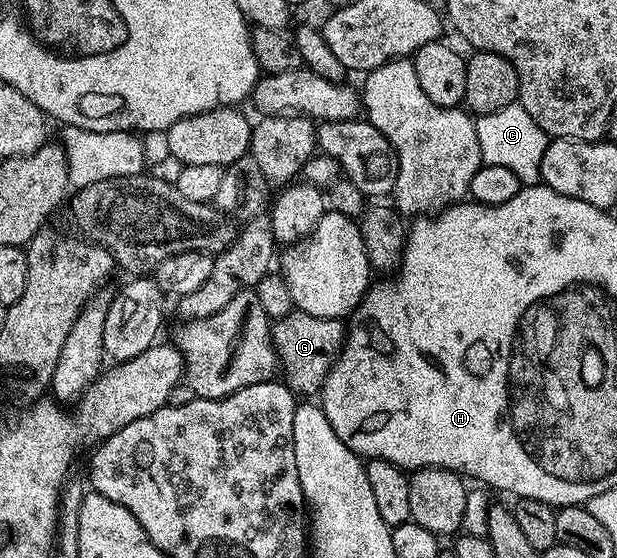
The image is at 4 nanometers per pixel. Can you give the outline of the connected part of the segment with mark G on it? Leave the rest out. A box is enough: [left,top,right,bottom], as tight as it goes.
[272,308,344,395]

